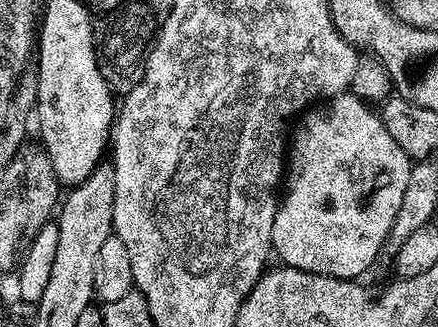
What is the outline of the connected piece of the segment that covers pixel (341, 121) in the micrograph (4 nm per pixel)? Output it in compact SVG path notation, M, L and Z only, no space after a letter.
M352 91L342 92L339 96L334 96L328 101L327 106L313 106L308 109L292 125L291 139L287 144L287 171L283 176L283 195L279 200L279 207L275 214L275 226L273 227L272 251L275 253L282 265L290 268L298 268L304 272L315 272L318 276L334 276L340 280L357 280L372 266L377 260L377 255L382 255L385 241L389 239L389 231L395 222L395 214L399 214L399 205L403 202L403 193L407 190L407 178L411 161L403 150L399 150L399 145L395 143L395 138L387 134L387 126L383 126L380 115L373 112L368 103L354 96Z

